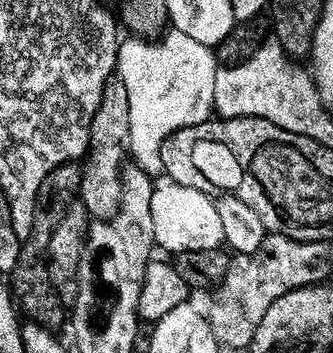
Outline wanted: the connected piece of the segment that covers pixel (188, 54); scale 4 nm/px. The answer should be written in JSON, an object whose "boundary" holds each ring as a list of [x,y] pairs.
{"boundary":[[[169,28],[159,39],[145,39],[131,36],[124,39],[116,56],[116,70],[118,77],[128,91],[128,107],[130,107],[130,157],[131,160],[156,177],[163,172],[161,163],[161,147],[172,133],[182,127],[194,126],[211,118],[214,111],[214,83],[216,73],[220,70],[219,63],[213,48],[209,45],[198,43],[190,35],[182,31]]]}

